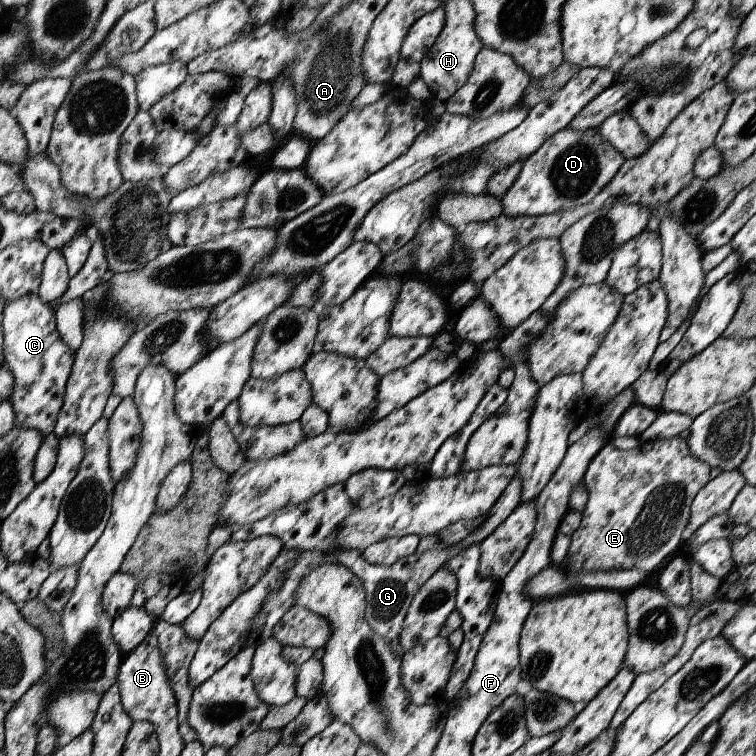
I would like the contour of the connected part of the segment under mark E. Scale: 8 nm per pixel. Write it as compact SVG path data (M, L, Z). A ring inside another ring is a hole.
M673 436L649 440L635 448L620 450L608 441L590 461L583 476L588 502L582 511L580 526L570 537L567 564L562 566L570 576L582 572L612 572L614 570L642 570L651 574L664 567L668 556L674 557L683 549L683 530L691 515L694 497L710 482L710 466L696 460L688 450L687 439Z

